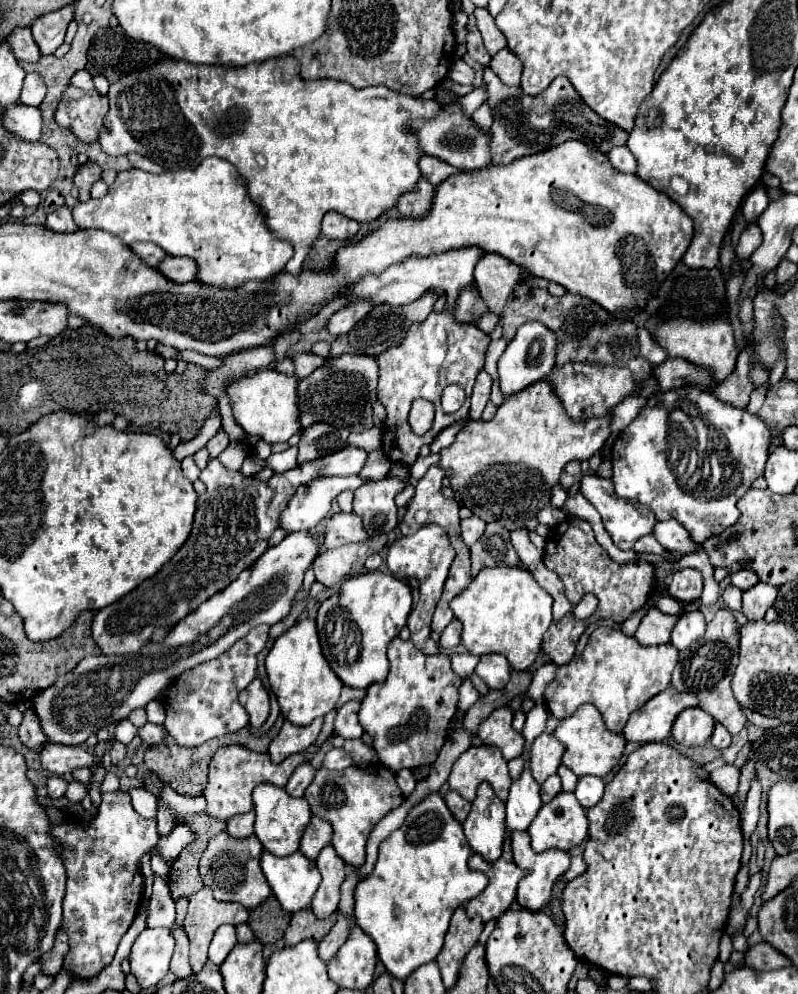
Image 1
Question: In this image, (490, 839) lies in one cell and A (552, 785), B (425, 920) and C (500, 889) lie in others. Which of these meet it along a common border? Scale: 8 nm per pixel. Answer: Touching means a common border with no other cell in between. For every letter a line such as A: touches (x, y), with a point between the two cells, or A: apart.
A: apart
B: touches (466, 838)
C: touches (497, 858)

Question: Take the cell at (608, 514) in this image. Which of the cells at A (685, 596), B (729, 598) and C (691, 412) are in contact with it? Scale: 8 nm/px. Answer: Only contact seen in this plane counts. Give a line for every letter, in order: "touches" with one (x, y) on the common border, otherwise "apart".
A: apart
B: apart
C: touches (631, 502)

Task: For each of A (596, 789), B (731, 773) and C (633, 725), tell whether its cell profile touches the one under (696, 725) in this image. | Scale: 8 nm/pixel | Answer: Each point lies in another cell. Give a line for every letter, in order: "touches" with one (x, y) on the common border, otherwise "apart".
A: apart
B: apart
C: touches (677, 716)

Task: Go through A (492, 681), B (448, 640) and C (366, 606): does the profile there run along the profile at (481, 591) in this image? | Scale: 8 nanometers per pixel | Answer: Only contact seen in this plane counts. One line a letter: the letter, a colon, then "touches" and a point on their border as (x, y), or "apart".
A: touches (501, 655)
B: touches (461, 627)
C: apart

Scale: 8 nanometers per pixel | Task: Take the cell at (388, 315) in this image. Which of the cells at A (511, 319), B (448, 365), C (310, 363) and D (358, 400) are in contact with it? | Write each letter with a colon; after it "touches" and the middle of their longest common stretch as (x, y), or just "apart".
A: apart
B: touches (405, 335)
C: apart
D: touches (366, 354)

